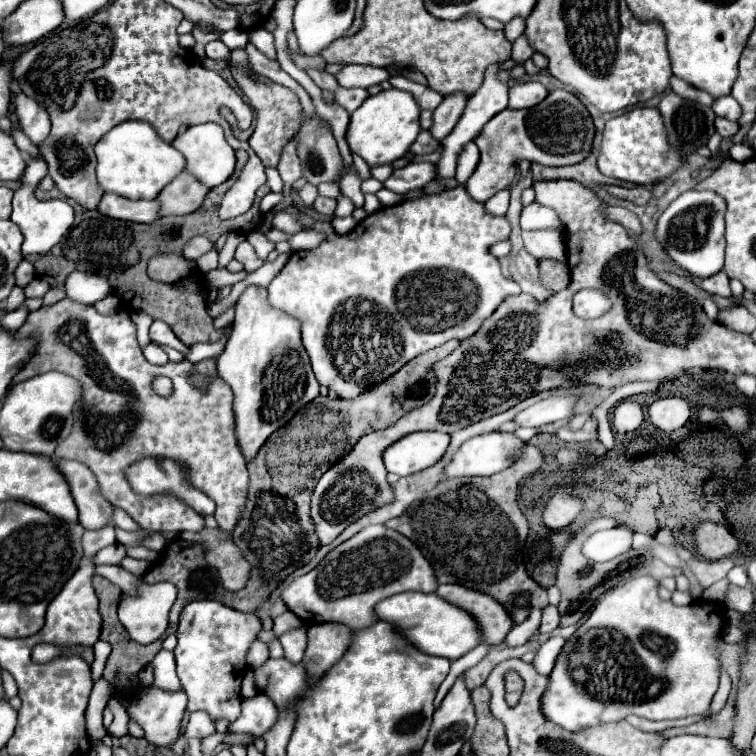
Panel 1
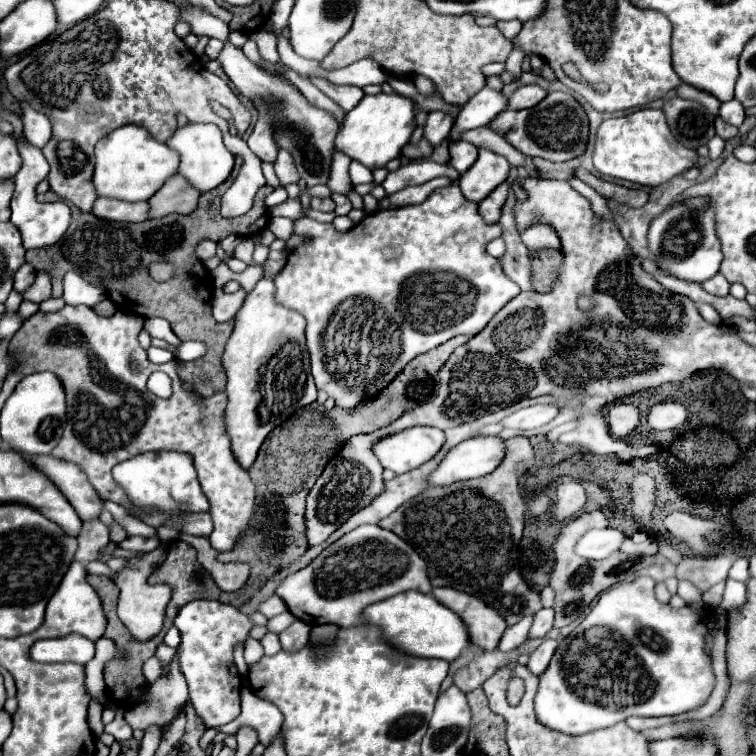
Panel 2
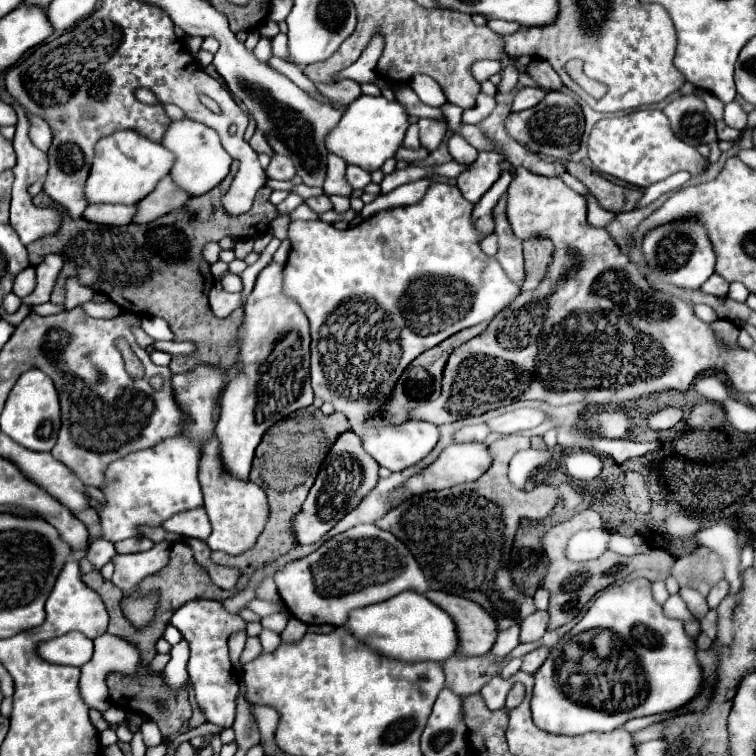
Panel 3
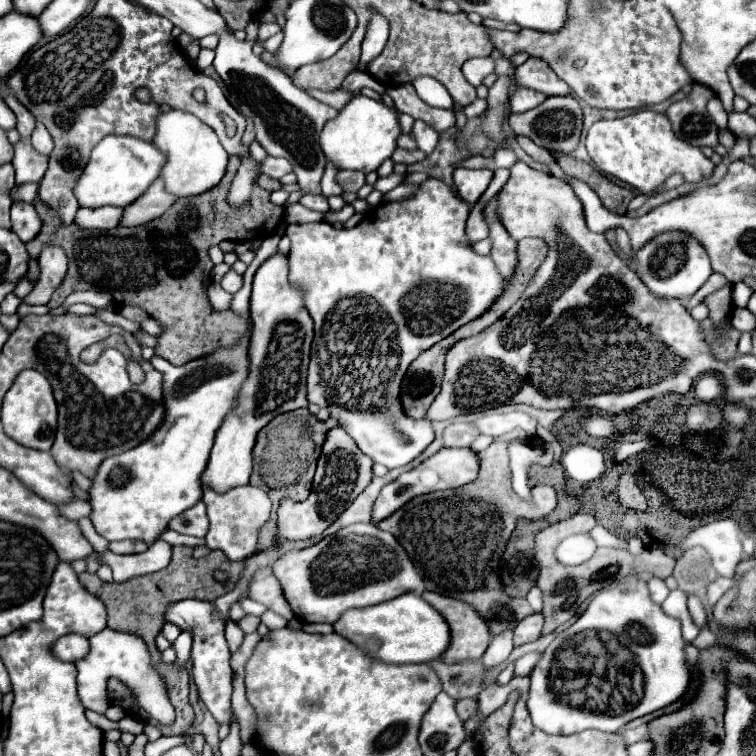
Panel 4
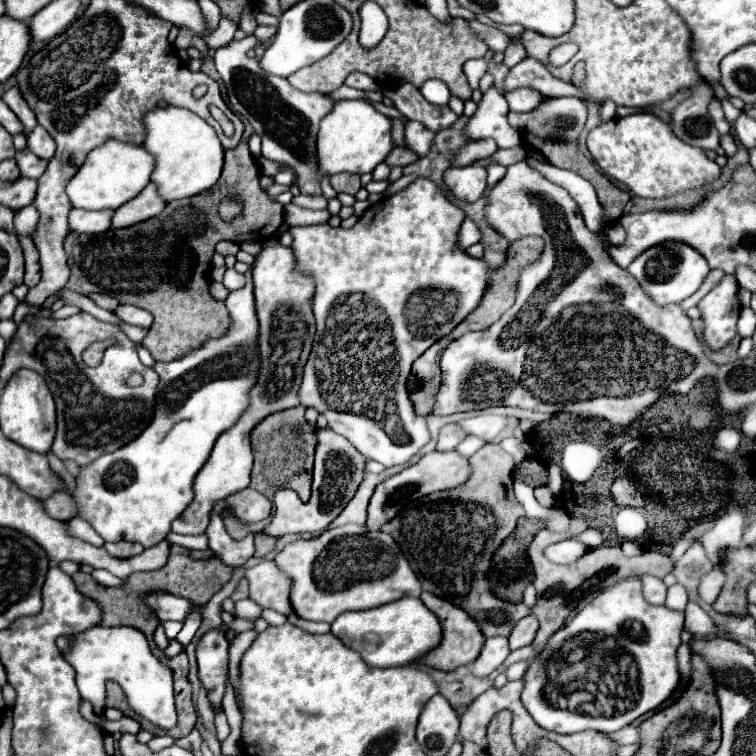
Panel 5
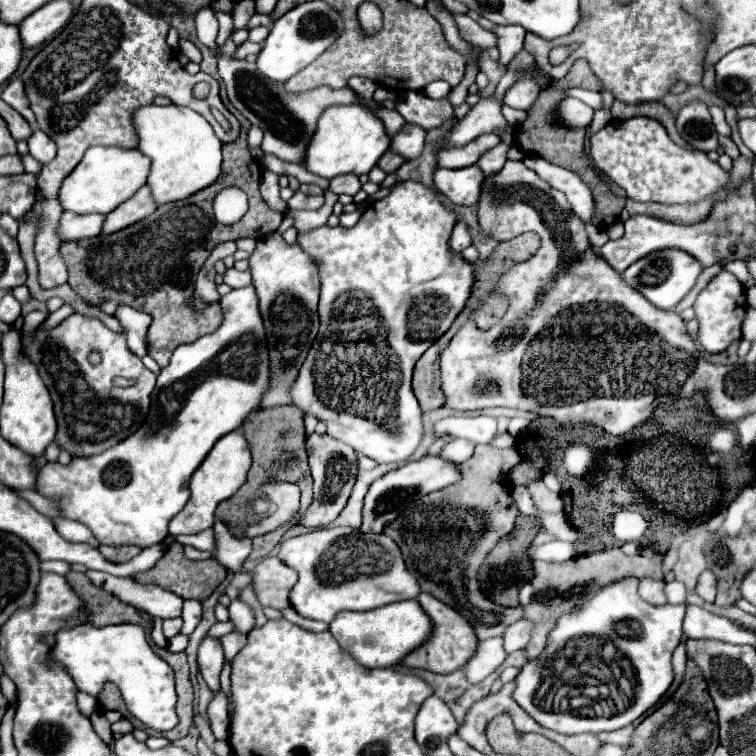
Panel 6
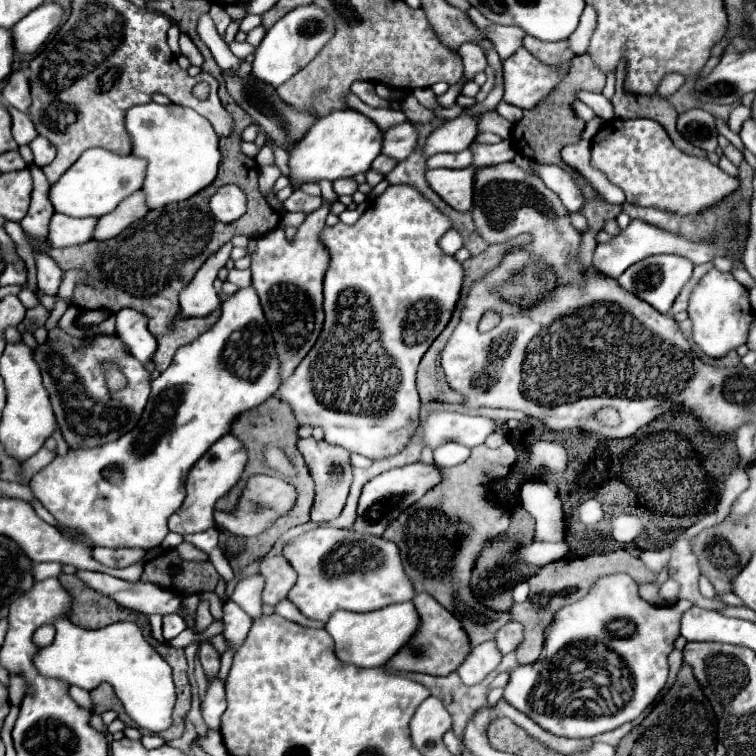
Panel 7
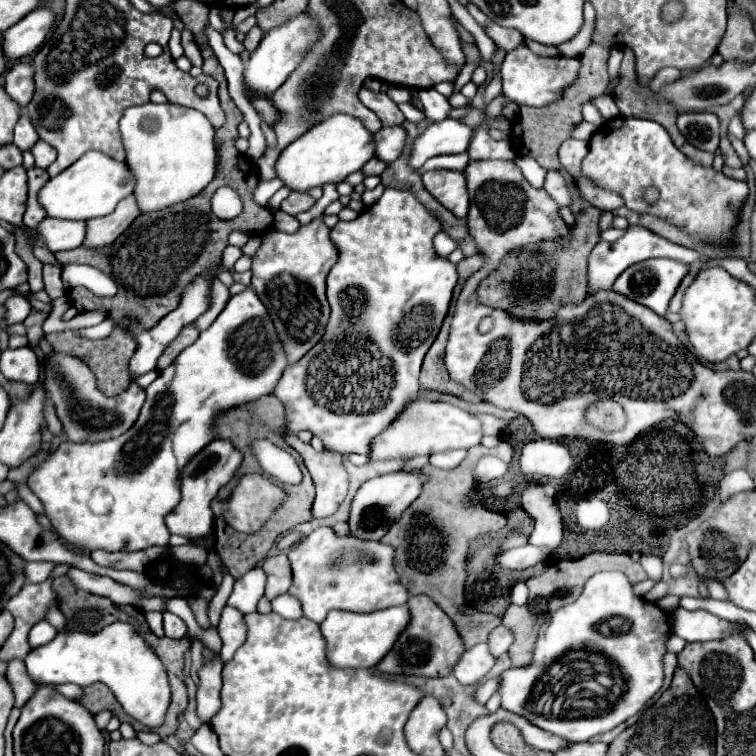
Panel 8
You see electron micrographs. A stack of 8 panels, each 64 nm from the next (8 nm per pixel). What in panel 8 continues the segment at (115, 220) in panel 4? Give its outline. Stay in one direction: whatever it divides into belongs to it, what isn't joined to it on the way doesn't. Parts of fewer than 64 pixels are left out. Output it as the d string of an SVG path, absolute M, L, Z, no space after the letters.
M46 218L38 232L44 236L50 252L58 250L72 250L82 246L86 238L86 220L60 220L60 218Z

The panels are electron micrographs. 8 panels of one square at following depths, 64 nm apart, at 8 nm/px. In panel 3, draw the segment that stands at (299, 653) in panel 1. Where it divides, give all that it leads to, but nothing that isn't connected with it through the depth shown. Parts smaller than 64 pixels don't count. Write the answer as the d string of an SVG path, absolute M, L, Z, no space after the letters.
M292 618L292 620L288 622L288 626L284 628L284 632L280 634L280 638L282 638L282 642L292 644L292 642L302 640L304 634L306 634L306 630L308 630L308 626L306 626L304 622L298 622L296 618Z

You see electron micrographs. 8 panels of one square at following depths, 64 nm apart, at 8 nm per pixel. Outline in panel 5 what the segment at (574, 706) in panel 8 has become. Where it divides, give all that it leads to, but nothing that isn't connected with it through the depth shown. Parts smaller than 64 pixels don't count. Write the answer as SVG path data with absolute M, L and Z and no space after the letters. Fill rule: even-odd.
M628 578L614 586L602 590L590 604L586 604L568 626L560 628L546 644L546 650L536 656L536 660L526 670L526 686L522 692L522 704L534 718L534 722L550 732L558 734L576 734L582 730L598 732L616 732L646 712L662 706L680 686L680 670L676 662L676 650L680 646L680 632L684 628L684 614L672 612L666 606L652 606L642 596L640 578ZM610 682L606 694L608 708L602 706L604 698L598 698L588 690L588 684L596 684L600 690L602 684Z

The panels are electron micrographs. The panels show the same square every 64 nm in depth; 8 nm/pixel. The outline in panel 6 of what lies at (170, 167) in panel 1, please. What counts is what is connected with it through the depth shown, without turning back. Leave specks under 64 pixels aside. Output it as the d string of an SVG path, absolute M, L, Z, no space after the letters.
M92 146L82 162L74 168L74 172L62 182L60 202L64 210L72 210L78 214L108 214L124 200L132 198L148 178L150 158L138 152L138 148L118 148L118 146Z

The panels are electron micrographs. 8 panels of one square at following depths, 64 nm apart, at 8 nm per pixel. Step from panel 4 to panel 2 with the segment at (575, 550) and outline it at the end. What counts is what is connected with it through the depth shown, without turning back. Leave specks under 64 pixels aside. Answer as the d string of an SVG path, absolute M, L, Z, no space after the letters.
M614 528L590 530L576 544L576 554L584 558L592 558L592 560L604 560L610 554L620 550L620 544L624 542L624 538L626 534Z

